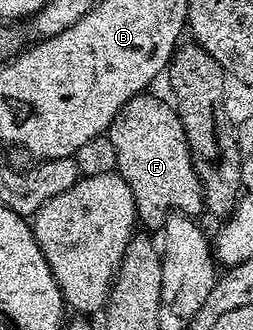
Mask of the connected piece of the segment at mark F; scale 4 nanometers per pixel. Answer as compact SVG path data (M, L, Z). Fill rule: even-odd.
M149 94L131 97L131 101L119 109L107 134L111 145L115 145L116 174L127 181L135 197L140 226L150 227L145 228L150 232L160 232L174 213L200 216L205 205L205 192L201 189L193 154L176 106Z

